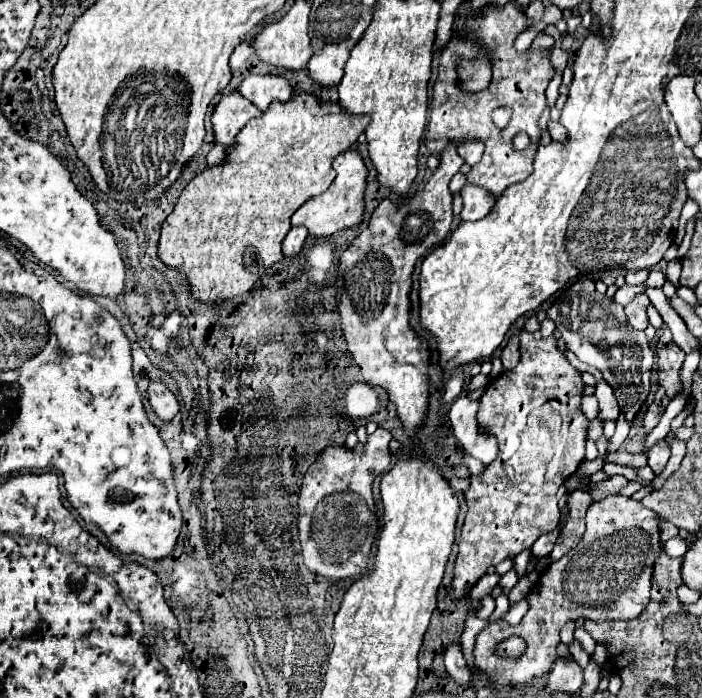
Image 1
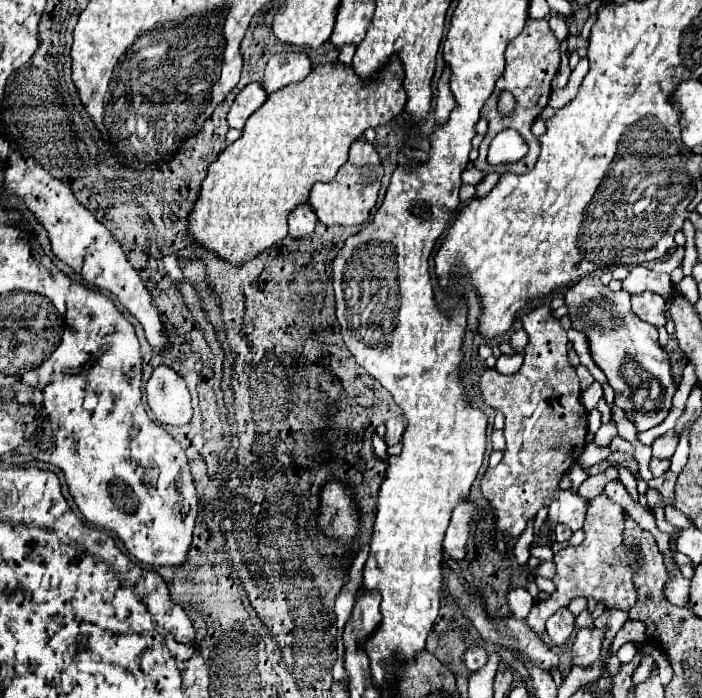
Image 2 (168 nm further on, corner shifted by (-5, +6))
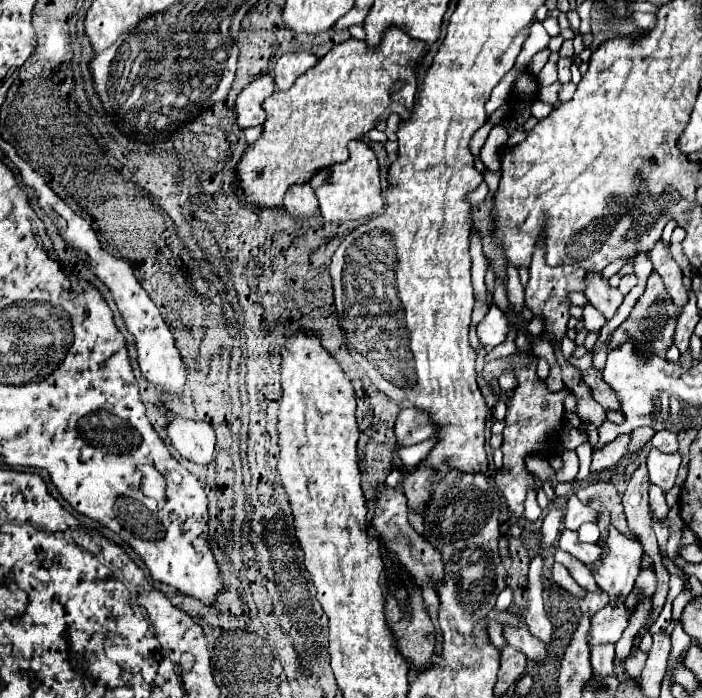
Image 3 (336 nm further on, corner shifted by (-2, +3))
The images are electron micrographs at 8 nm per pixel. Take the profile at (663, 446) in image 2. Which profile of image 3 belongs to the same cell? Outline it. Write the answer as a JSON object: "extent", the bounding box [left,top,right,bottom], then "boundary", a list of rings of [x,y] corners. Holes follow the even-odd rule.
{"extent":[651,431,677,453],"boundary":[[[659,431],[653,435],[651,445],[663,453],[675,453],[677,451],[677,435],[671,431]]]}

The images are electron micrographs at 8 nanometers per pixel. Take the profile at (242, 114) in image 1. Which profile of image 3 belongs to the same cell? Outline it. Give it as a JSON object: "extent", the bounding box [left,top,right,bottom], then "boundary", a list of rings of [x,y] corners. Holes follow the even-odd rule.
{"extent":[235,75,275,129],"boundary":[[[261,75],[239,93],[235,101],[235,111],[237,111],[237,125],[241,129],[261,125],[265,121],[265,111],[261,109],[261,105],[273,91],[275,91],[273,79],[269,75]]]}

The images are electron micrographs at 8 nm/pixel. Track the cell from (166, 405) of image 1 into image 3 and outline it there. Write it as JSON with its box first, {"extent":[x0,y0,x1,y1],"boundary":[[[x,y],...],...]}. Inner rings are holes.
{"extent":[155,401,215,465],"boundary":[[[159,401],[155,407],[159,413],[167,417],[165,431],[173,447],[179,451],[179,455],[187,457],[193,463],[201,463],[201,465],[207,465],[213,461],[215,433],[209,423],[175,415],[163,401]]]}

